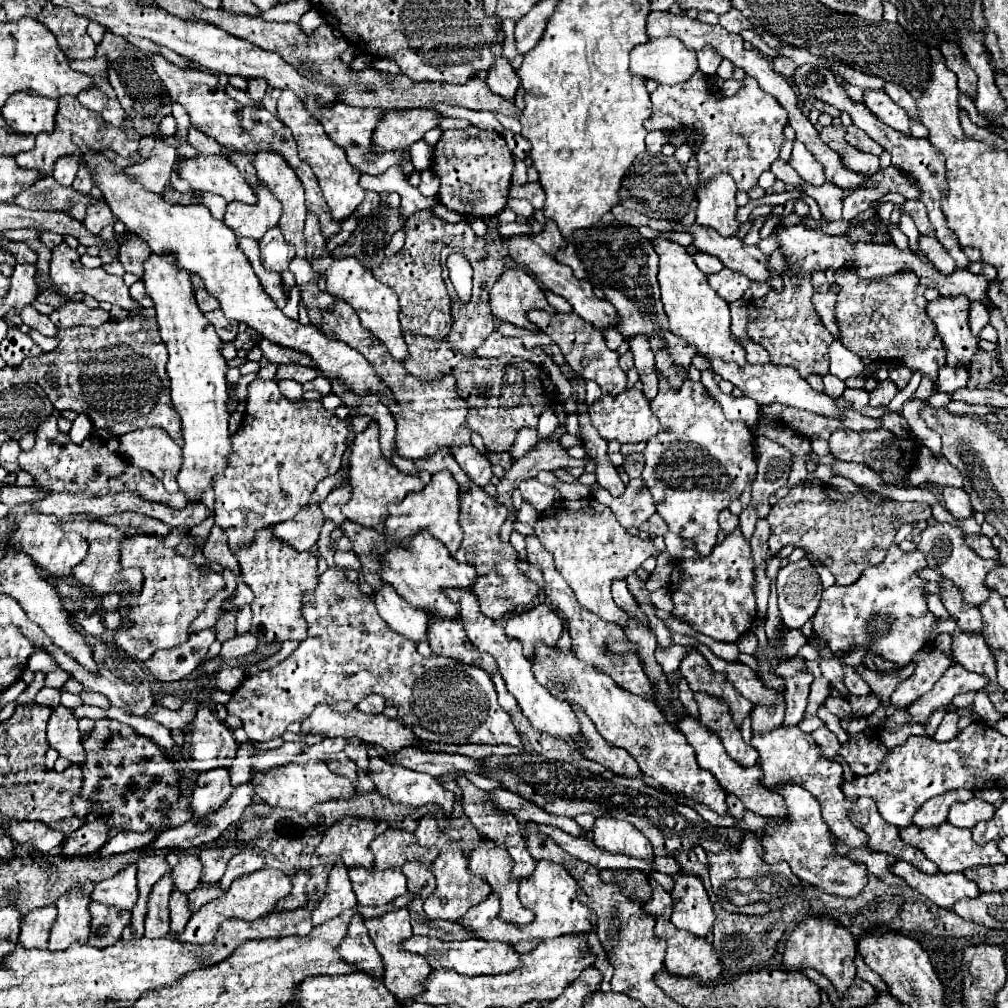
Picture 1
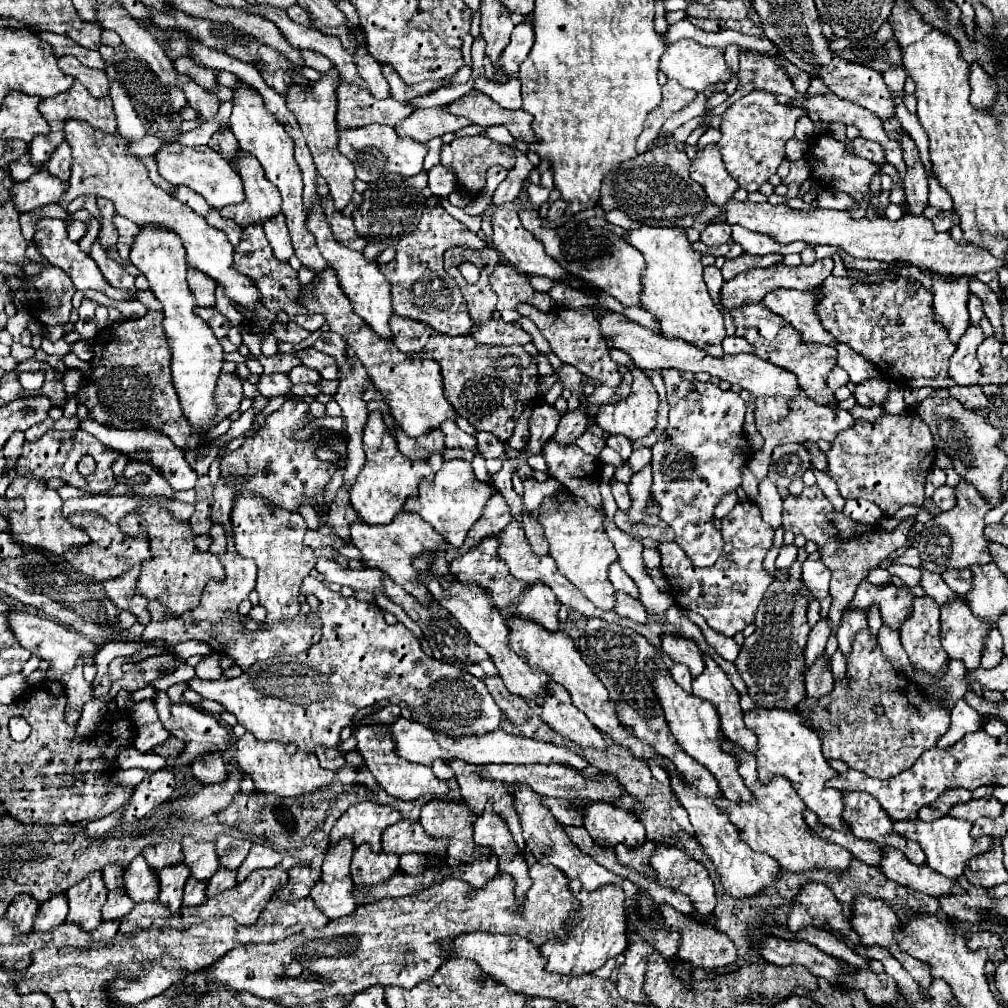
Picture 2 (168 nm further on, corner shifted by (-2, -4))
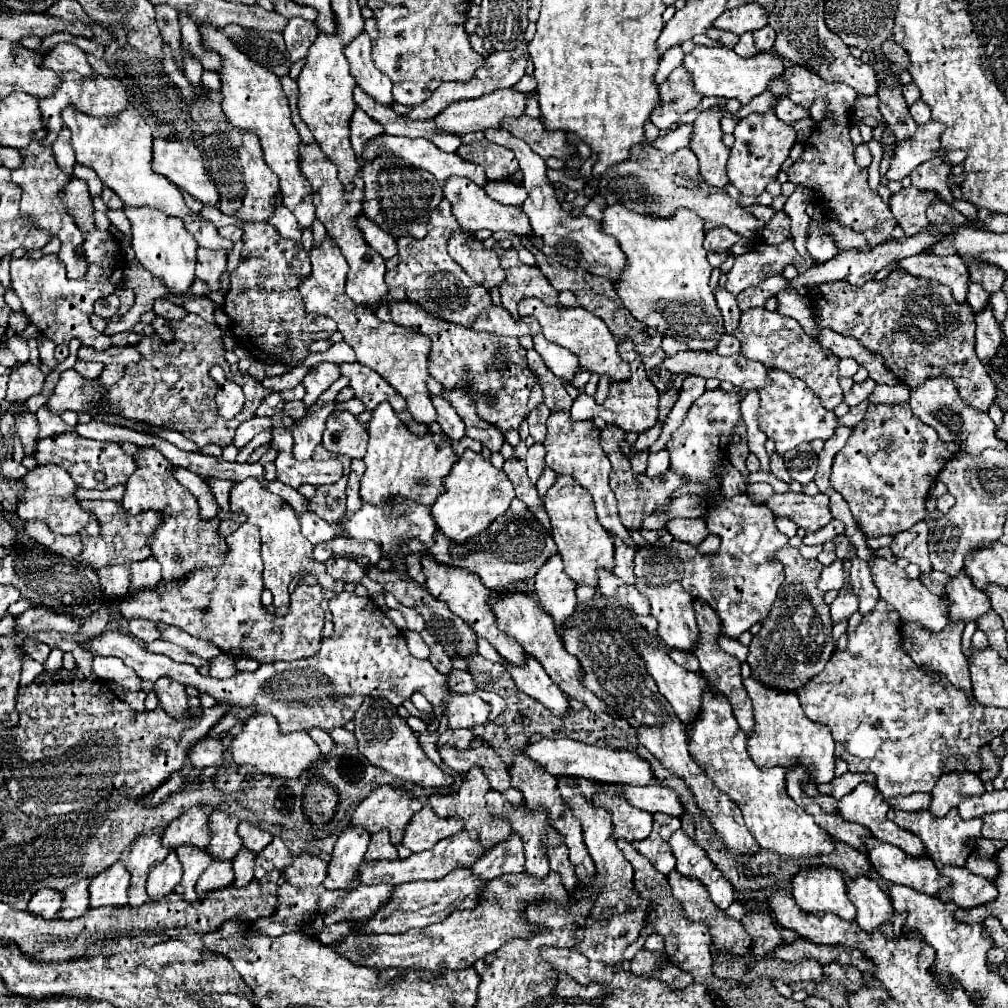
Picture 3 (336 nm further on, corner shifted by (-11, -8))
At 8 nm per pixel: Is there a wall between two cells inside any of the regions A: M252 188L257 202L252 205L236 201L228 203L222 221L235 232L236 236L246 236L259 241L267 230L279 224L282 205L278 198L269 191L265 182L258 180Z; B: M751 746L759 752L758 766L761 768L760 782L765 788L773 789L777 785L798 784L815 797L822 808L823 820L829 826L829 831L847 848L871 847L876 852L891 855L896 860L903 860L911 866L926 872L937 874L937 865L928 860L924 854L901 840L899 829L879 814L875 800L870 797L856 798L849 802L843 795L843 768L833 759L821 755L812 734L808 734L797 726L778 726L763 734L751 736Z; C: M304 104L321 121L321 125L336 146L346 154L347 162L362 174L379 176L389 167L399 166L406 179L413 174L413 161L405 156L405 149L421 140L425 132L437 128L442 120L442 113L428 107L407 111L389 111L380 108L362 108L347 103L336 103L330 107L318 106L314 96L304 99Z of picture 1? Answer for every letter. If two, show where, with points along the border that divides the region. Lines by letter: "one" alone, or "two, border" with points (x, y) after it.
A: one
B: two, border (849, 803), (847, 817), (866, 835), (868, 846)
C: two, border (384, 113), (375, 126), (371, 147), (377, 153), (390, 149), (402, 151)

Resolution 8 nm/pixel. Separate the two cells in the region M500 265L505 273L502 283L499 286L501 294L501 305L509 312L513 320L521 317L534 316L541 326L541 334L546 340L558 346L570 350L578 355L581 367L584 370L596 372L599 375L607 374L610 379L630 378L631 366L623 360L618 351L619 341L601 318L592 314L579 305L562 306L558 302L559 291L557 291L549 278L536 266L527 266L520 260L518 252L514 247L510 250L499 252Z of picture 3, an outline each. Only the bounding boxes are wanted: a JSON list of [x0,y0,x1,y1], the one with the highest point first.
[[499,247,558,320],[518,297,631,381]]

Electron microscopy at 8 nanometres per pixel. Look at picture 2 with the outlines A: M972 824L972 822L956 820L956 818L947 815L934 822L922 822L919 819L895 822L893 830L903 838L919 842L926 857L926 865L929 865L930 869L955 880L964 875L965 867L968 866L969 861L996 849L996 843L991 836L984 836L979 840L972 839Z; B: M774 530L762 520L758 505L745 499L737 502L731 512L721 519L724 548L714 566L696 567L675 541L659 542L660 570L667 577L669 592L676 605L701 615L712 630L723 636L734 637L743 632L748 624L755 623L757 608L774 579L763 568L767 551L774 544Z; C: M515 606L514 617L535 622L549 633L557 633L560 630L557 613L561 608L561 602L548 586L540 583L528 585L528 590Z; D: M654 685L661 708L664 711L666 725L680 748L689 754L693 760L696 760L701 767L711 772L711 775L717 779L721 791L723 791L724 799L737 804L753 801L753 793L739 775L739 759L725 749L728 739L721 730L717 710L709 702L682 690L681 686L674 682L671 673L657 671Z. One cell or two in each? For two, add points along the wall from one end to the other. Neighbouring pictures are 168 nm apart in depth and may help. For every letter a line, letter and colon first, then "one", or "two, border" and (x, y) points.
A: one
B: one
C: one
D: one

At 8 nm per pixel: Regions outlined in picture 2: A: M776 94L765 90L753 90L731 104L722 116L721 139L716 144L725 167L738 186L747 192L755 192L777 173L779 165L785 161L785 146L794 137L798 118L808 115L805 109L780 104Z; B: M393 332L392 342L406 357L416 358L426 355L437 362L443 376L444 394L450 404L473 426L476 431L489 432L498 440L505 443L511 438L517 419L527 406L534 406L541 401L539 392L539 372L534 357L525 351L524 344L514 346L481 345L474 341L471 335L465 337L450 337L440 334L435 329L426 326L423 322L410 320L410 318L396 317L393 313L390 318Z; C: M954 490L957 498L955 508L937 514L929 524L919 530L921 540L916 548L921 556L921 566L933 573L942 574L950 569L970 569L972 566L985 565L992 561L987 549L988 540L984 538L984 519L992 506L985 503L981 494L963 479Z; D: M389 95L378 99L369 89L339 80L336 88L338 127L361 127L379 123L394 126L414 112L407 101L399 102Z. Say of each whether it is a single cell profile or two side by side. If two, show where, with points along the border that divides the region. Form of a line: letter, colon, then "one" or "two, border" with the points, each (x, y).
A: one
B: one
C: one
D: one

